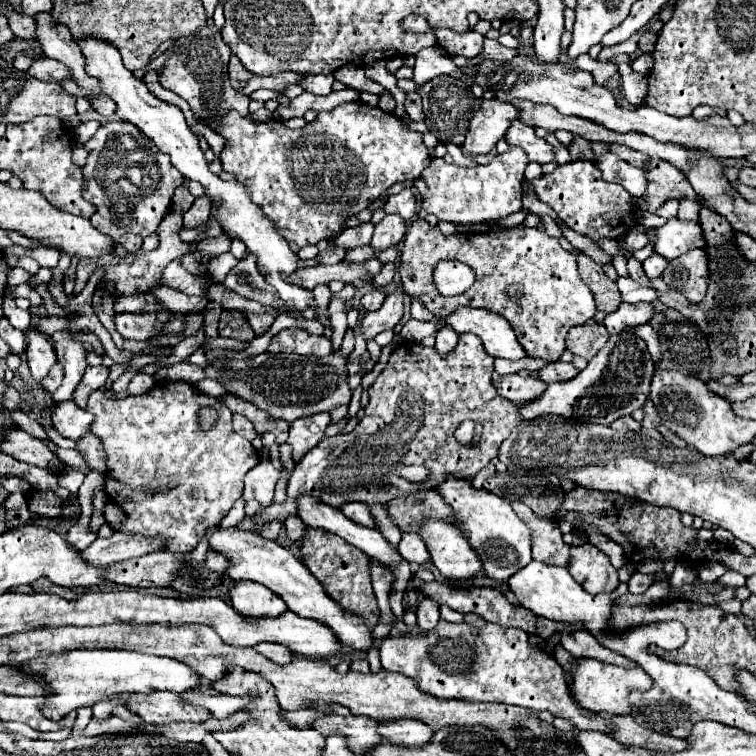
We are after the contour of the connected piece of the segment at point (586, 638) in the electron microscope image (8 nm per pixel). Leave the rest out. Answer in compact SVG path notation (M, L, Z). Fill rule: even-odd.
M559 623L559 625L557 625L557 633L561 635L561 645L563 645L575 659L591 657L591 659L597 659L597 661L603 661L603 663L621 665L621 667L633 667L633 665L637 665L637 663L629 661L627 657L605 649L603 645L599 645L597 639L593 639L591 633L583 631L583 629L571 629L571 627Z

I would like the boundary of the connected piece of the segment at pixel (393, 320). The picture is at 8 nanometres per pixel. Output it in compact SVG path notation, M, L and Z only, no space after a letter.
M397 289L391 295L387 295L381 309L365 315L365 319L361 323L363 337L369 341L377 333L381 333L385 329L393 329L401 321L401 317L403 317L403 289Z

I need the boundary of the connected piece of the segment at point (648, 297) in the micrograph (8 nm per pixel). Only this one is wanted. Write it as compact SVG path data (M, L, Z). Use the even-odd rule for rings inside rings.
M619 277L617 279L619 291L623 295L623 301L627 303L639 303L639 301L655 301L659 297L659 291L651 289L651 287L643 287L637 281L629 279L629 277Z

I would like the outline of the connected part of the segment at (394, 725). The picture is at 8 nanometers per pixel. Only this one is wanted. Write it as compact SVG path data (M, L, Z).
M403 717L401 721L381 721L381 737L393 743L421 747L431 739L431 735L433 735L431 727L417 719Z

